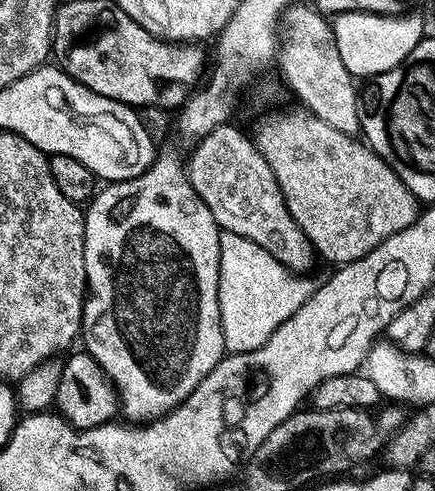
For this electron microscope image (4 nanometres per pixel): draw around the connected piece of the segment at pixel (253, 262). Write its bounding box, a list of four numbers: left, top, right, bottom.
[218,231,312,351]

